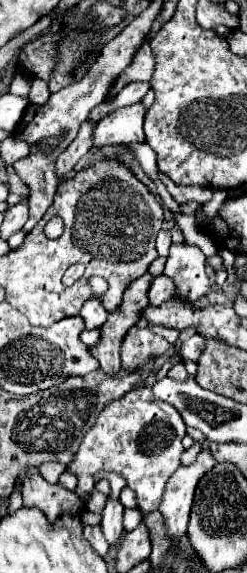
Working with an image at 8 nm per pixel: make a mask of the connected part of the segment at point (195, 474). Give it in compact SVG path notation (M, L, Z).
M201 451L193 465L179 467L167 481L159 511L165 519L165 529L171 539L179 539L187 531L187 519L193 503L193 493L199 479L211 471L215 459L209 451Z

